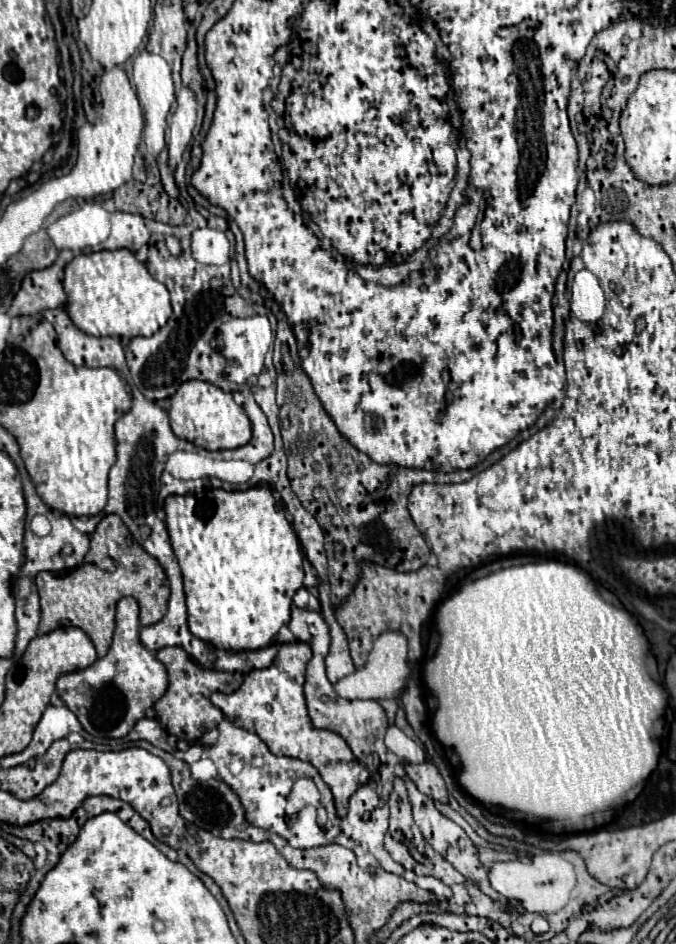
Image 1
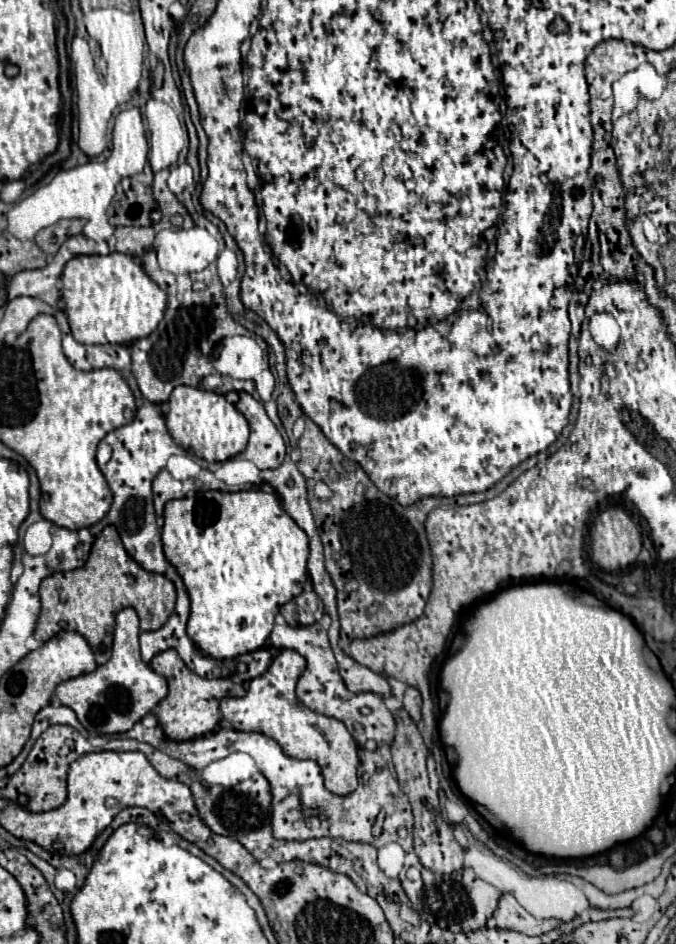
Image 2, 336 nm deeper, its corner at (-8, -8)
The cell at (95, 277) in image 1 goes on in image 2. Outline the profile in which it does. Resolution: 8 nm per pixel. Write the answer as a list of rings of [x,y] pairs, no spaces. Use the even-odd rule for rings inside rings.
[[[124,253],[76,255],[62,273],[62,299],[76,341],[82,344],[125,344],[148,337],[164,317],[166,291],[162,291],[144,269]]]

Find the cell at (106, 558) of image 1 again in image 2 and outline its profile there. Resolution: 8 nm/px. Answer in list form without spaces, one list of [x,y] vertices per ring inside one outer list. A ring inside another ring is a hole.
[[[108,525],[96,537],[84,567],[66,573],[54,573],[40,583],[40,603],[42,611],[36,621],[34,639],[44,643],[62,629],[76,631],[88,641],[96,663],[104,665],[112,653],[110,633],[114,629],[116,613],[124,607],[134,607],[140,617],[142,631],[160,629],[174,611],[176,589],[168,577],[142,569],[126,553],[116,529]]]

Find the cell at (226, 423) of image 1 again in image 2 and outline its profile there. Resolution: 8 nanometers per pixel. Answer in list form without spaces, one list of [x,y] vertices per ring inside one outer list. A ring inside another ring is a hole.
[[[176,387],[170,395],[170,411],[166,415],[166,427],[174,443],[186,449],[190,455],[196,455],[206,461],[228,461],[244,451],[248,443],[248,421],[224,395],[202,391],[194,387]]]

